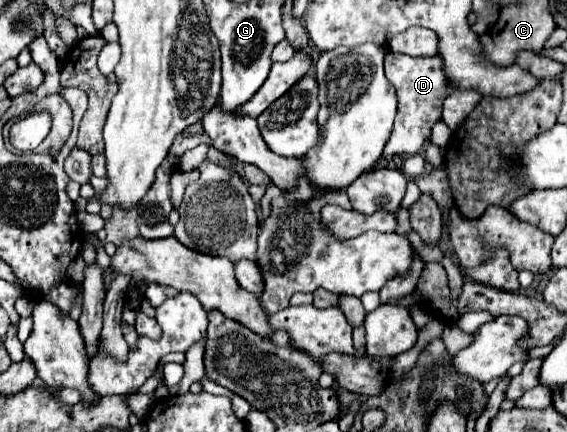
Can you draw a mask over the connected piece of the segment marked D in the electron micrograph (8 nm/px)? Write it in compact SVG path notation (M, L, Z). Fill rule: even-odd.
M388 51L384 59L386 79L394 85L398 95L398 113L394 121L394 131L386 144L383 156L408 156L417 154L428 141L434 123L442 117L442 103L454 91L448 77L444 75L444 63L440 55L434 57L412 57L404 53Z

